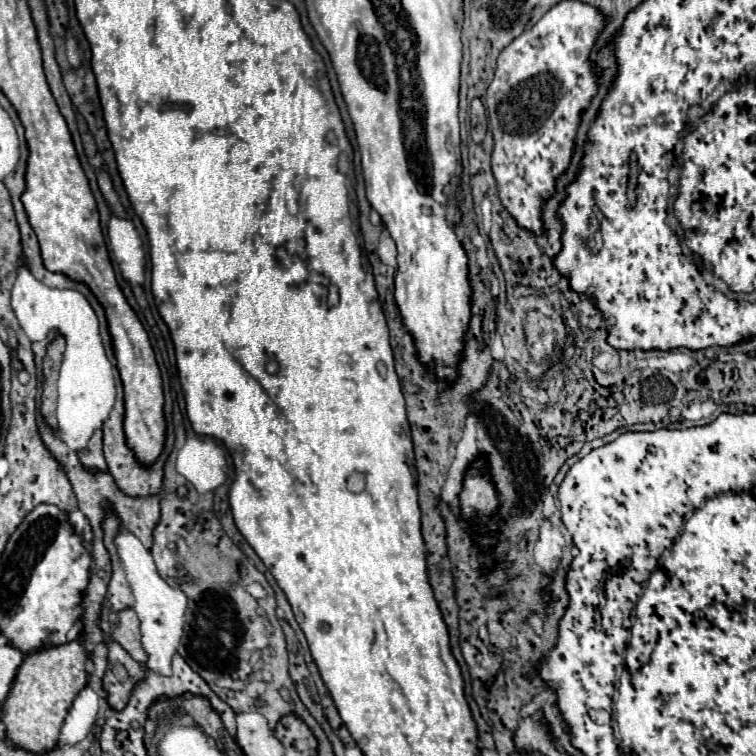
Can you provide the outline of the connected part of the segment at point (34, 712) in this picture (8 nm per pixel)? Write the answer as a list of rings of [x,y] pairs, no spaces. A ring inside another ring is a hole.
[[[79,638],[67,644],[29,652],[23,658],[15,684],[5,700],[5,718],[3,718],[7,738],[17,748],[43,754],[57,746],[67,710],[73,704],[73,698],[87,684],[85,662],[87,662],[87,650],[85,650],[83,640]]]

